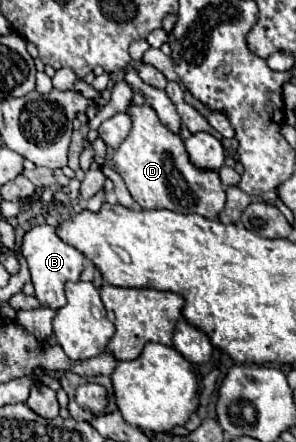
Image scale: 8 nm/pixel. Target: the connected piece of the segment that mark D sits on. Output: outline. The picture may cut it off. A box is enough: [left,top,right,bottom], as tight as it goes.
[114,104,226,220]

